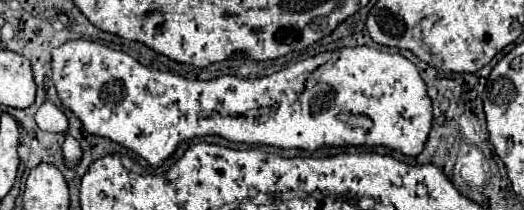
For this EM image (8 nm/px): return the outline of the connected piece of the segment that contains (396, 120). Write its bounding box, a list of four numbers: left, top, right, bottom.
[52,39,432,167]

